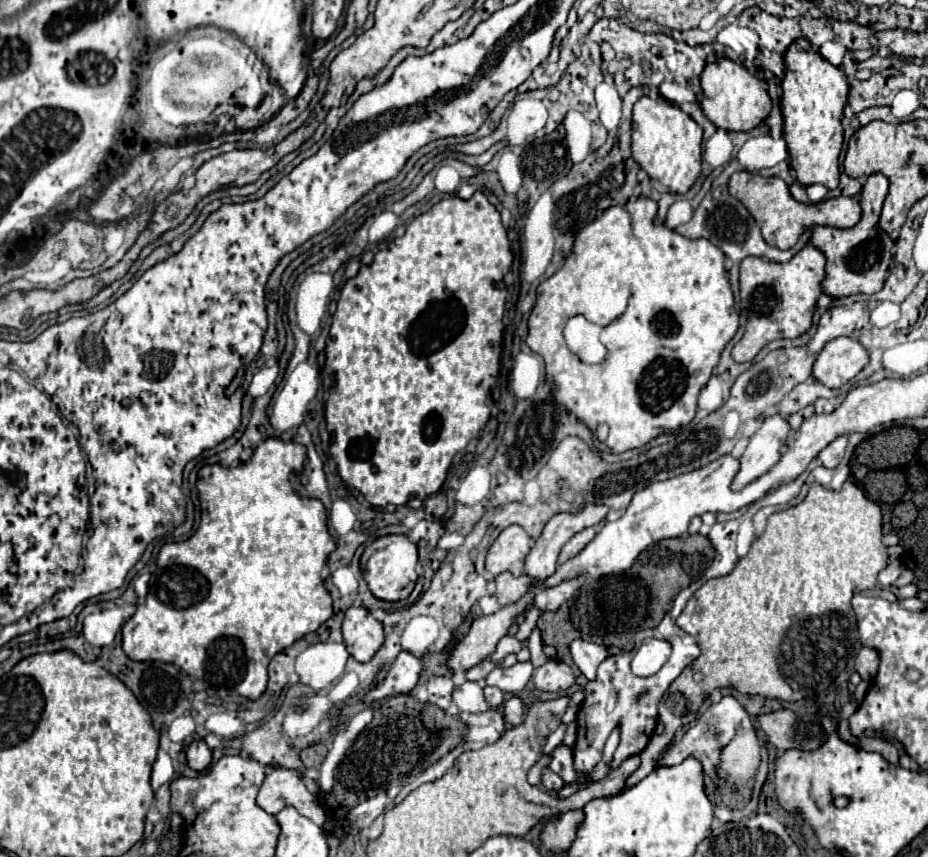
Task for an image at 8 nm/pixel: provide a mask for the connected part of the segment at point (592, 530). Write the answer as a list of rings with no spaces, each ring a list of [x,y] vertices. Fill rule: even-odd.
[[[604,521],[600,522],[597,525],[592,527],[588,527],[584,529],[584,531],[580,531],[580,533],[576,533],[564,547],[562,547],[562,551],[560,551],[560,559],[558,559],[558,563],[562,565],[562,563],[566,563],[570,557],[574,557],[576,553],[580,553],[592,539],[596,536],[599,531],[599,527],[603,527]]]

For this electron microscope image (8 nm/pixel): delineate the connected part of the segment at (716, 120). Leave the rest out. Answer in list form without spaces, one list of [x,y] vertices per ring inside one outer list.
[[[718,59],[716,63],[708,63],[700,75],[700,81],[706,95],[706,99],[702,99],[700,103],[702,111],[718,129],[750,131],[760,125],[772,109],[772,101],[768,97],[768,91],[764,89],[766,85],[754,75],[750,75],[744,65],[730,59]]]

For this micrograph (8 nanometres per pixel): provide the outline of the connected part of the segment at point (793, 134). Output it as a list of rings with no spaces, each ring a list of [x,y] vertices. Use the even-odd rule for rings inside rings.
[[[796,39],[784,53],[784,79],[782,79],[782,117],[784,117],[784,141],[788,145],[790,165],[796,171],[796,179],[802,185],[814,185],[820,183],[826,189],[836,189],[836,183],[840,179],[839,155],[842,149],[842,115],[844,105],[848,101],[848,81],[840,67],[834,67],[828,63],[818,51],[810,47],[806,39]]]

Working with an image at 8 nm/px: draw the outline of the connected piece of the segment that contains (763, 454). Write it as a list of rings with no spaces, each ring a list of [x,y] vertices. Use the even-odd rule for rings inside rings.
[[[780,415],[764,419],[762,427],[750,439],[748,449],[740,457],[740,473],[732,481],[732,489],[742,489],[780,461],[780,449],[788,439],[790,426]]]

